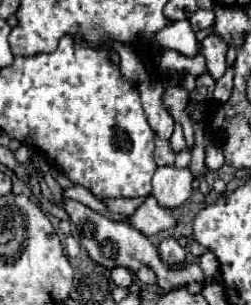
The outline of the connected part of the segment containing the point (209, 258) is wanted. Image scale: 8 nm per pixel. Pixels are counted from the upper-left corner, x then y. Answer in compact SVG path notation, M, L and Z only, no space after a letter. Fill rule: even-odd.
M207 251L207 253L199 259L199 265L201 265L203 273L205 273L205 281L203 281L203 285L211 285L211 283L215 283L215 273L217 273L217 269L219 269L219 263L217 263L215 253Z

